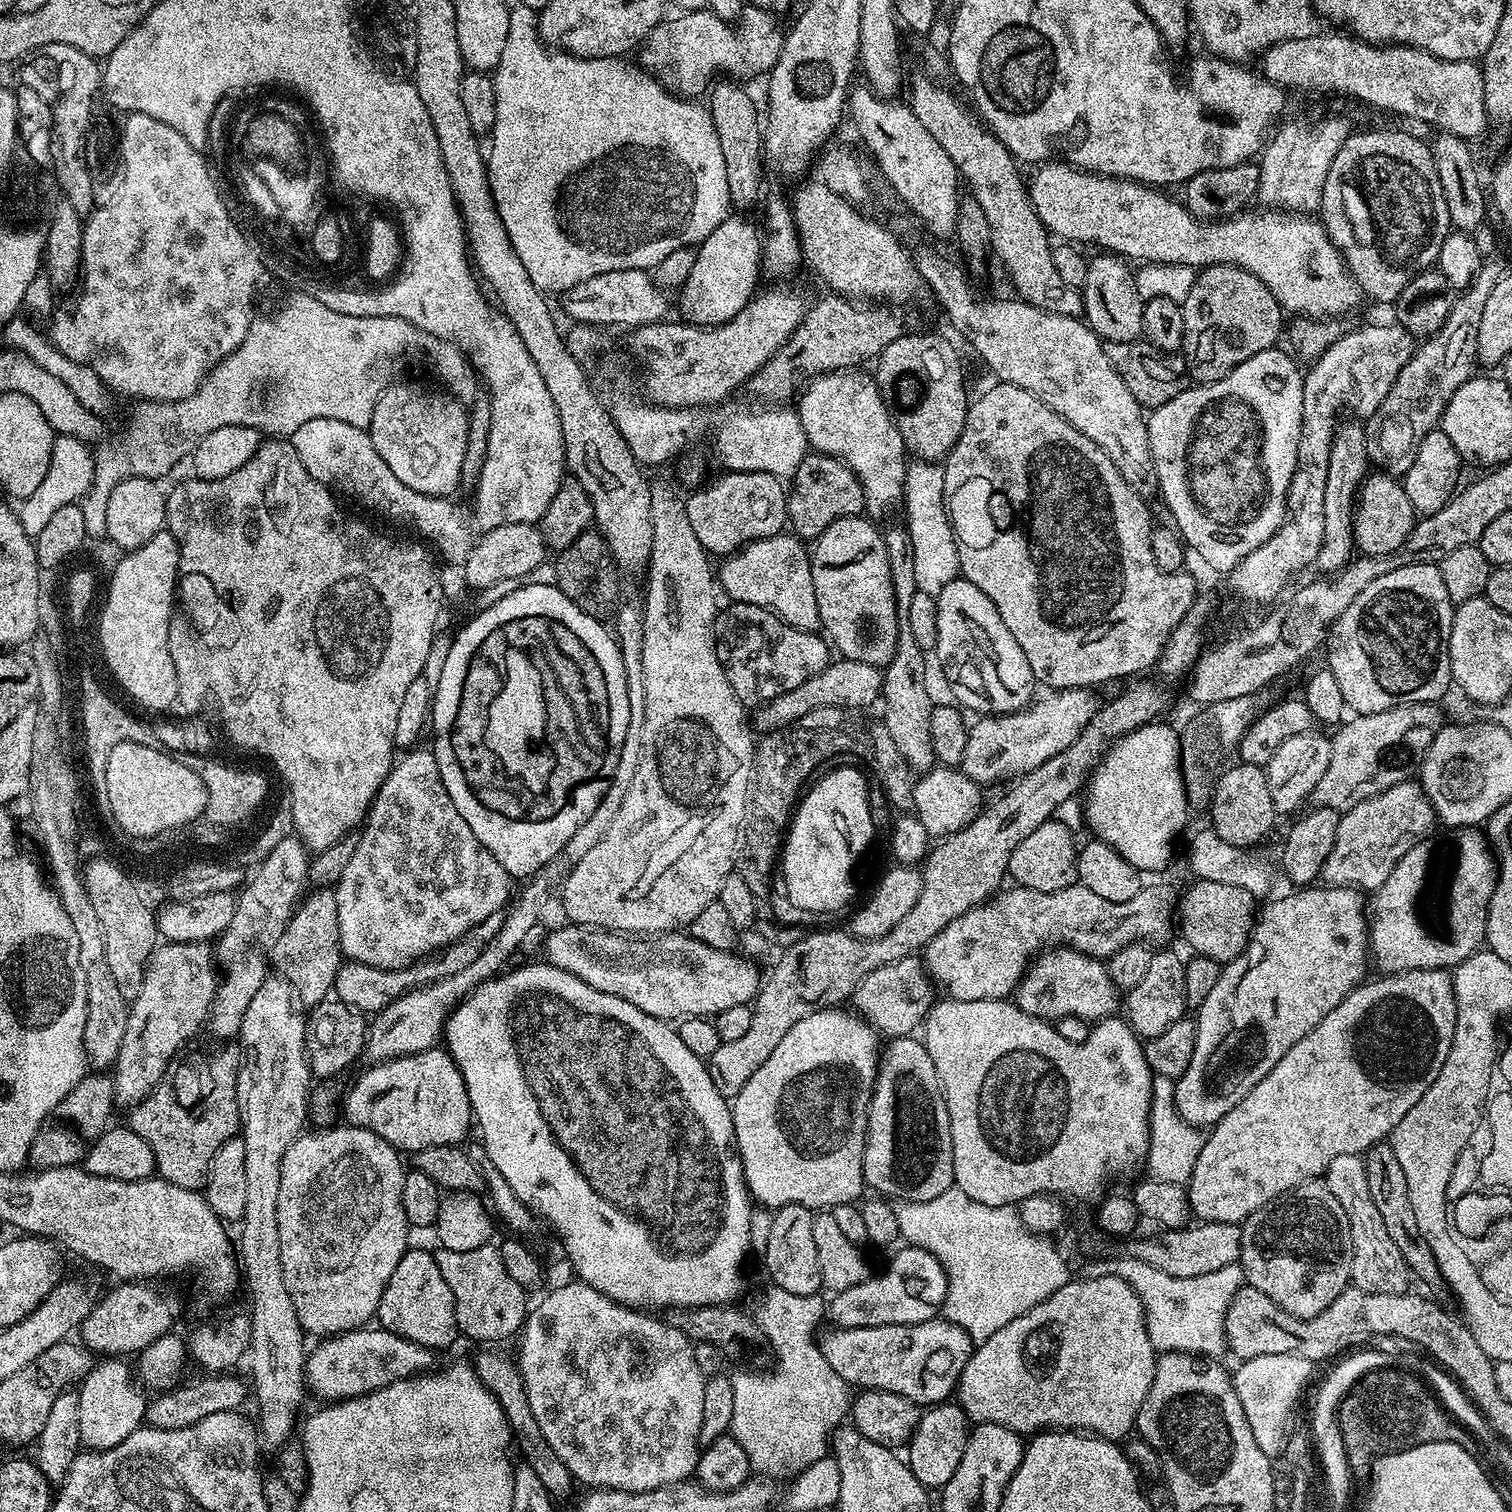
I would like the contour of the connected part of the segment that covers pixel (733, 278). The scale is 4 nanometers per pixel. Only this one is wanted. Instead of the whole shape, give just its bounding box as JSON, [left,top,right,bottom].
[679,214,762,326]

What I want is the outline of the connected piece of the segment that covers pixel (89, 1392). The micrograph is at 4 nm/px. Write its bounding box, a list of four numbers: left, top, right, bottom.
[78,1358,148,1452]

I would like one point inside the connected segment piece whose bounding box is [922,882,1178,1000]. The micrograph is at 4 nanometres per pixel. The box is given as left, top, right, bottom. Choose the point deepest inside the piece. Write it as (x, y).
(983, 954)

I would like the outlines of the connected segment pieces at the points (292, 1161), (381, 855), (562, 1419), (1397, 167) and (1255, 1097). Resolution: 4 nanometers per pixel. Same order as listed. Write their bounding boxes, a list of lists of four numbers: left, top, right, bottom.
[[278,1126,410,1338],[334,746,510,968],[518,1282,706,1492],[1318,131,1452,305],[1186,968,1456,1225]]

